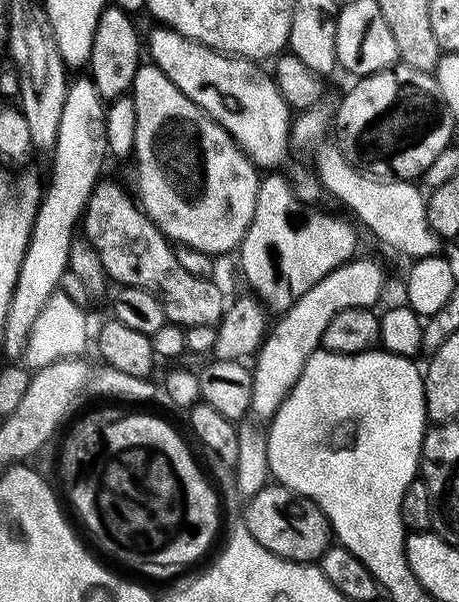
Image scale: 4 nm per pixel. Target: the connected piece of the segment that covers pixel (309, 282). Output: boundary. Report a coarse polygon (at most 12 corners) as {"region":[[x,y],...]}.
{"region":[[259,179],[236,249],[249,291],[287,312],[355,259],[359,229]]}

